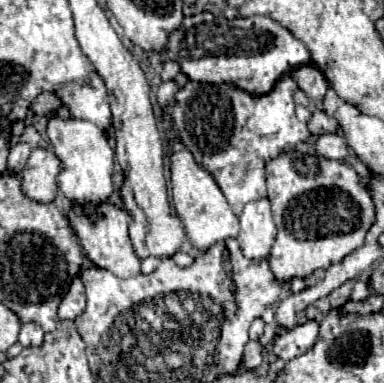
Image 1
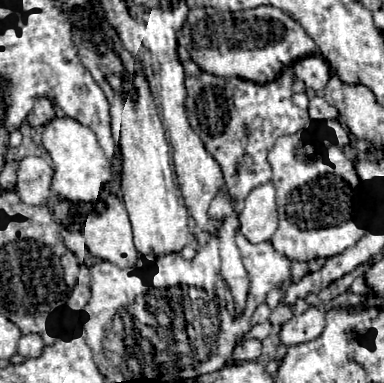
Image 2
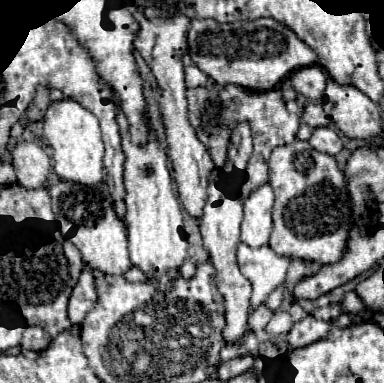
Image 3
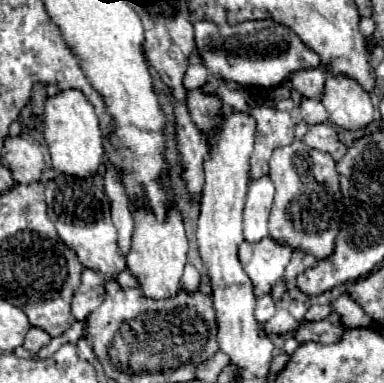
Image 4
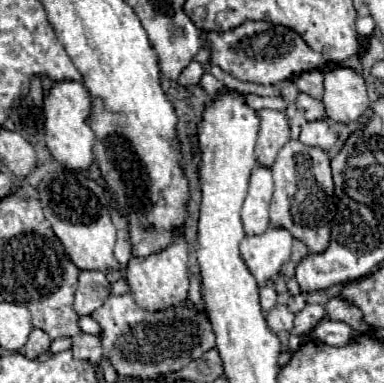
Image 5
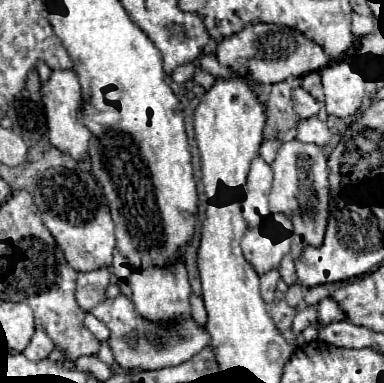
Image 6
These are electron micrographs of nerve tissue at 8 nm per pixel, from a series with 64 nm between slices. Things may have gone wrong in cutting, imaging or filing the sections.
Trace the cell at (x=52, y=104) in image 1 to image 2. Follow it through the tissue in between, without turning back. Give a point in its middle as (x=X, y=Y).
(x=43, y=111)

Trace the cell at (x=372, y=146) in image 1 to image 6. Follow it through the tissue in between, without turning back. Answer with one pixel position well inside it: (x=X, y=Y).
(x=343, y=83)

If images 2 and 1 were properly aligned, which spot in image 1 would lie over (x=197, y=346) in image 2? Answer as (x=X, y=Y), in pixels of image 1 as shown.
(x=194, y=356)

